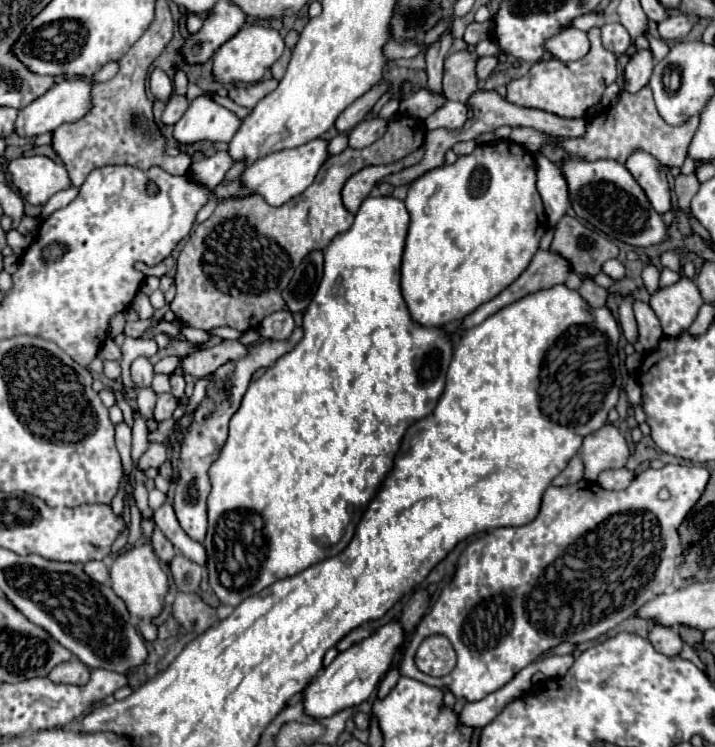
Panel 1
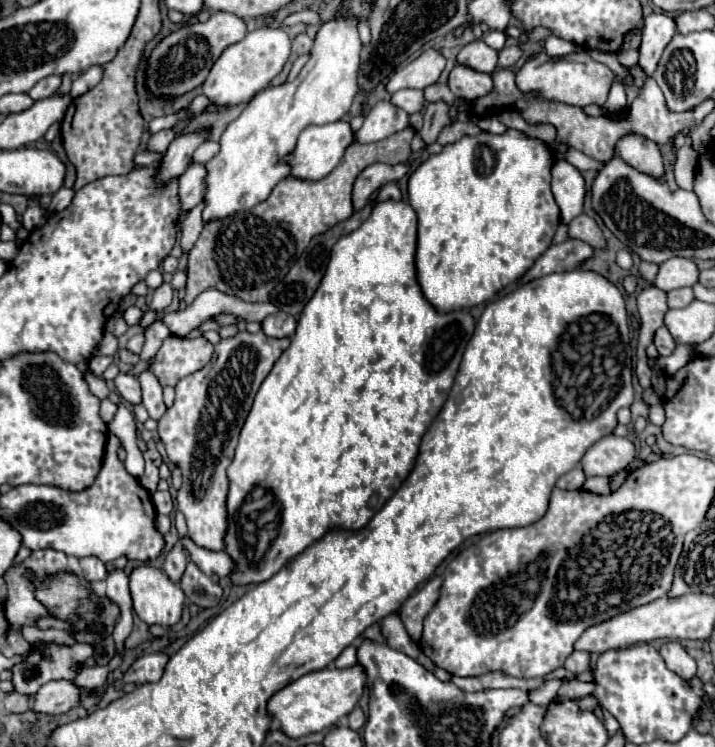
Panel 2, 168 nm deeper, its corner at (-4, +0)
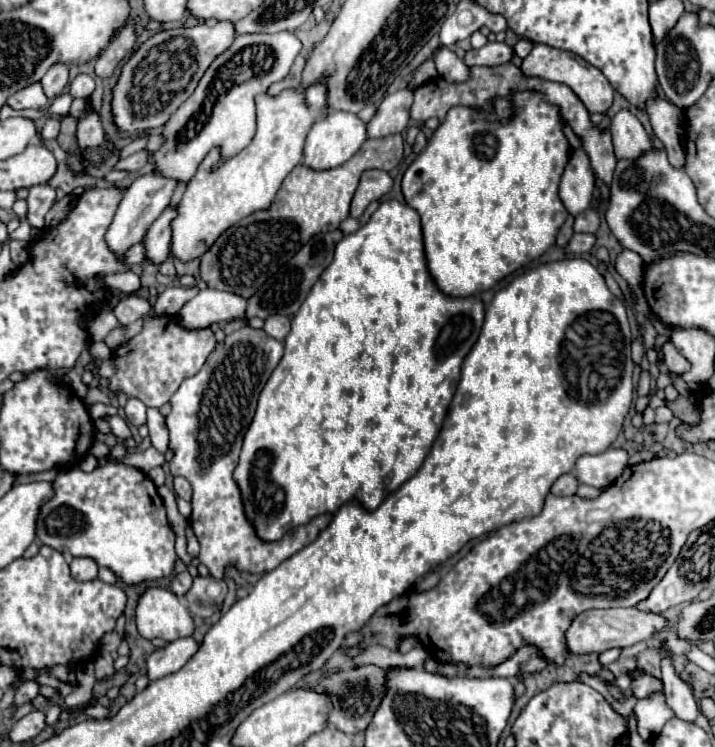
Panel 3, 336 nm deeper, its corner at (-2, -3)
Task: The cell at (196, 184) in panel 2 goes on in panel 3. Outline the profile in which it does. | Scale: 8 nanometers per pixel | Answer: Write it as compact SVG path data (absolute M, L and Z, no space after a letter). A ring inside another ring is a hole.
M165 208L165 212L151 224L145 236L145 262L161 264L169 256L169 242L171 242L171 228L169 222L175 218L177 208Z

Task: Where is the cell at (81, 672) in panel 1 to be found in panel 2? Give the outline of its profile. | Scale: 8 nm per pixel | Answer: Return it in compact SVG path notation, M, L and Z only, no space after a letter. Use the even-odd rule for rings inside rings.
M67 679L49 681L35 693L33 711L59 715L81 705L81 689Z

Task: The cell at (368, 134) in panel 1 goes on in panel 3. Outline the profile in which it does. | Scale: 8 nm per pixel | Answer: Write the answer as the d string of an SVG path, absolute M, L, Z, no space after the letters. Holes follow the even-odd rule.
M405 88L405 90L397 90L395 94L387 94L381 102L381 106L377 108L377 114L371 118L371 122L367 124L367 134L369 138L383 138L389 134L399 134L409 126L409 108L413 104L413 90Z

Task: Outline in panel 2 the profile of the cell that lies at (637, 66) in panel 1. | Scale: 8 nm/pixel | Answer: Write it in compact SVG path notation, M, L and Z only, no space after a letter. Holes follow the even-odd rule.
M651 13L645 19L645 27L643 27L643 41L641 41L641 49L639 49L639 63L637 67L651 77L657 69L659 57L663 53L663 49L667 47L667 43L671 41L671 37L675 35L675 21L665 15L665 13Z

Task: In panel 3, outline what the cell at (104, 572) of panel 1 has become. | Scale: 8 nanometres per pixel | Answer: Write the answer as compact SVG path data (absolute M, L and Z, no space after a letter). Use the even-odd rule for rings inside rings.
M73 558L73 562L71 562L71 576L75 580L81 580L81 582L93 580L97 576L95 560L91 560L91 558Z

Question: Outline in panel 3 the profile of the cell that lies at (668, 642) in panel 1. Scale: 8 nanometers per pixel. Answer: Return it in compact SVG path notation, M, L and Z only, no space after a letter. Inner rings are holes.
M669 658L663 660L661 672L663 672L663 678L661 678L663 680L663 692L667 696L669 708L675 712L675 718L685 720L685 722L695 722L695 718L699 714L699 706L697 706L697 700L693 698L691 684L683 682L677 676Z

